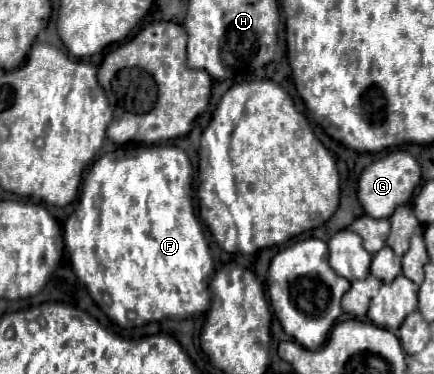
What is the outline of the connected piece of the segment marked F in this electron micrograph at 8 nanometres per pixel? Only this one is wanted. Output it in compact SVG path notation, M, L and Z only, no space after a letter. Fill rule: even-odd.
M126 144L126 146L120 146L116 152L108 152L108 154L100 156L92 164L92 168L86 172L76 210L64 224L64 244L70 254L71 267L76 272L77 278L80 278L80 282L88 288L92 300L102 308L102 312L118 326L136 328L136 326L142 326L142 324L154 322L154 320L166 320L166 318L184 320L194 314L204 314L209 309L209 282L210 275L214 272L214 262L212 262L210 248L204 238L202 226L194 214L194 204L192 204L190 194L192 194L192 164L190 164L186 152L174 145Z

